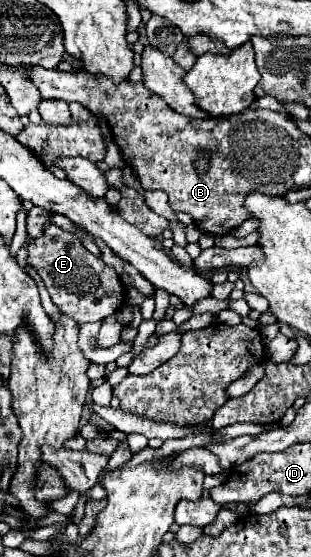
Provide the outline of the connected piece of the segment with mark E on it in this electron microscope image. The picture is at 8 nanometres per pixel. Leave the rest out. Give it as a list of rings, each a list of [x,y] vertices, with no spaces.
[[[46,224],[42,236],[30,240],[26,262],[36,268],[60,312],[78,324],[100,322],[114,314],[126,300],[126,288],[116,270],[90,254],[74,232],[62,230],[56,224]]]

